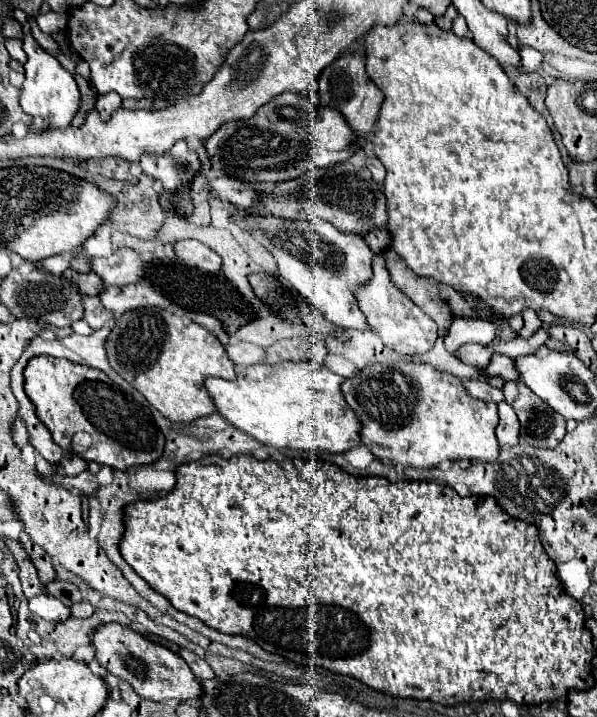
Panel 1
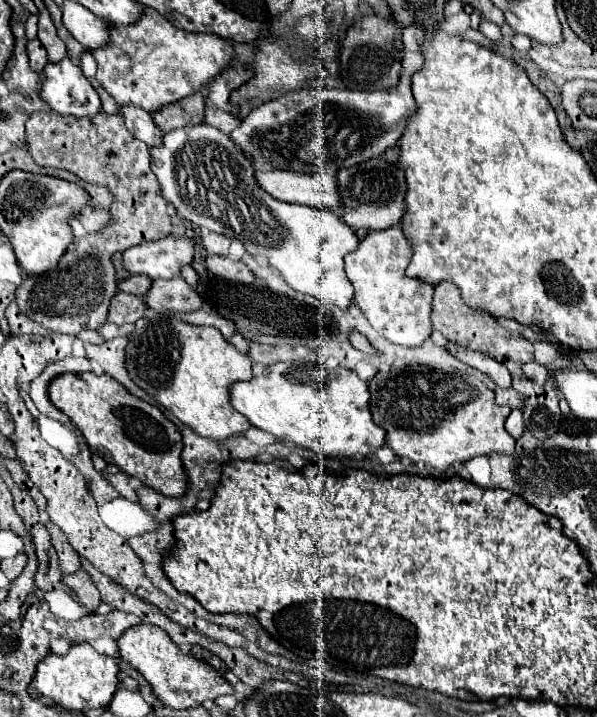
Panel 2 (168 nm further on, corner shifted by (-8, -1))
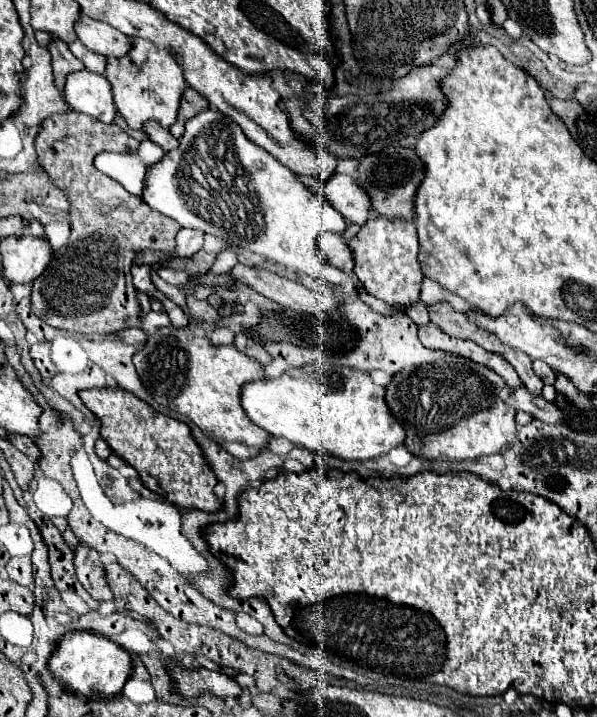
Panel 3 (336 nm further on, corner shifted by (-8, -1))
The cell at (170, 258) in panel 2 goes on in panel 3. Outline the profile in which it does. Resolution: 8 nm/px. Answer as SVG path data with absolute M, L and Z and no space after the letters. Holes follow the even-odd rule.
M181 229L177 233L177 247L175 247L175 255L177 257L193 257L201 245L203 245L203 231L197 229Z

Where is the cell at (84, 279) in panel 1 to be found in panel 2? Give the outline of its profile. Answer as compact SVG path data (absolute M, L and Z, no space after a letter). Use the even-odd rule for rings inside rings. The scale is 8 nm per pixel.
M133 275L129 279L123 279L119 281L119 289L125 291L125 293L131 293L131 295L139 295L143 297L151 287L151 279L147 275Z

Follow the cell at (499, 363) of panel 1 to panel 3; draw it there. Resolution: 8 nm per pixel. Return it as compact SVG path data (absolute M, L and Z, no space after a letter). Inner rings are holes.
M533 361L533 369L535 369L535 375L537 375L545 385L553 385L553 383L555 383L555 371L553 371L545 361Z

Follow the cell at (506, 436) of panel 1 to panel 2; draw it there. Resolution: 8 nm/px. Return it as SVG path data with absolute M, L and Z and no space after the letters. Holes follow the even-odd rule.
M513 411L509 417L507 417L507 423L505 423L507 431L517 439L521 433L523 433L523 413L521 411Z

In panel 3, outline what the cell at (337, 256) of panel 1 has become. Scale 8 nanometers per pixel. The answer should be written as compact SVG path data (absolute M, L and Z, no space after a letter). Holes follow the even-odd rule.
M207 109L185 123L185 133L179 139L179 147L165 153L163 161L151 169L151 177L147 177L147 189L143 189L141 197L151 209L175 219L181 227L195 227L203 233L221 237L227 243L263 255L265 259L279 263L297 275L311 279L323 277L331 283L341 283L343 273L331 267L319 255L317 237L323 231L345 233L345 217L335 211L327 199L317 193L309 193L299 177L283 167L265 149L259 149L255 143L247 141L247 135L241 131L241 127L219 111Z

